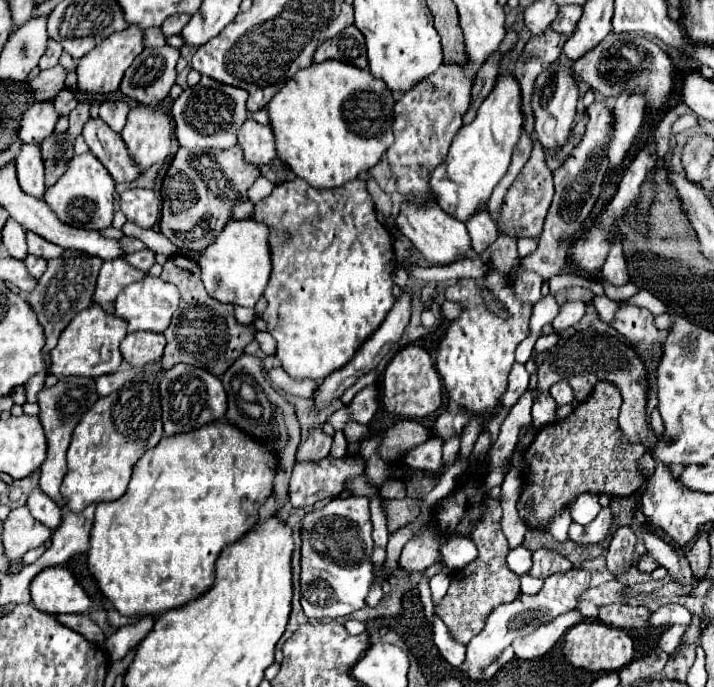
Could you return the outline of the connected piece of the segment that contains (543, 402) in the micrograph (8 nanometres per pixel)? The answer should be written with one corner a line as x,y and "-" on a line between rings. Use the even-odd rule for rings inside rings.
538,395
534,399
534,405
532,405
532,425
538,429
546,423
554,423
556,421
556,401
550,397
550,395

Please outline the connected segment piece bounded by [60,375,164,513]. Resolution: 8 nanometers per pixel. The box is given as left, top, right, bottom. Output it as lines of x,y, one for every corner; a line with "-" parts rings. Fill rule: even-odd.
146,375
126,383
122,389
106,397
100,397
74,427
68,447
68,473
60,485
66,509
80,513
90,503
116,501
126,493
134,463
148,449
154,449
164,435
160,421
158,379
160,375

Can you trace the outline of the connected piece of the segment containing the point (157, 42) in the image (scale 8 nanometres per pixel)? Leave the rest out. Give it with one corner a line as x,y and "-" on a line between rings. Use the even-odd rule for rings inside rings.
150,27
150,29
146,29
144,45
146,47
164,47
166,45
166,35
162,33
160,27

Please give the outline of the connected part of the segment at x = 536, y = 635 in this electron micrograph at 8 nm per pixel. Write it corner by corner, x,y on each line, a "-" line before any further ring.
574,609
574,611
568,611
566,615
556,617
554,621
550,621
546,625
540,625
532,635
514,641
512,647
514,647
516,657
518,659
538,659
538,657
542,657
546,651
550,651
554,647
554,643
562,637
562,633
566,629
580,623
582,619
584,619
584,615
578,609

